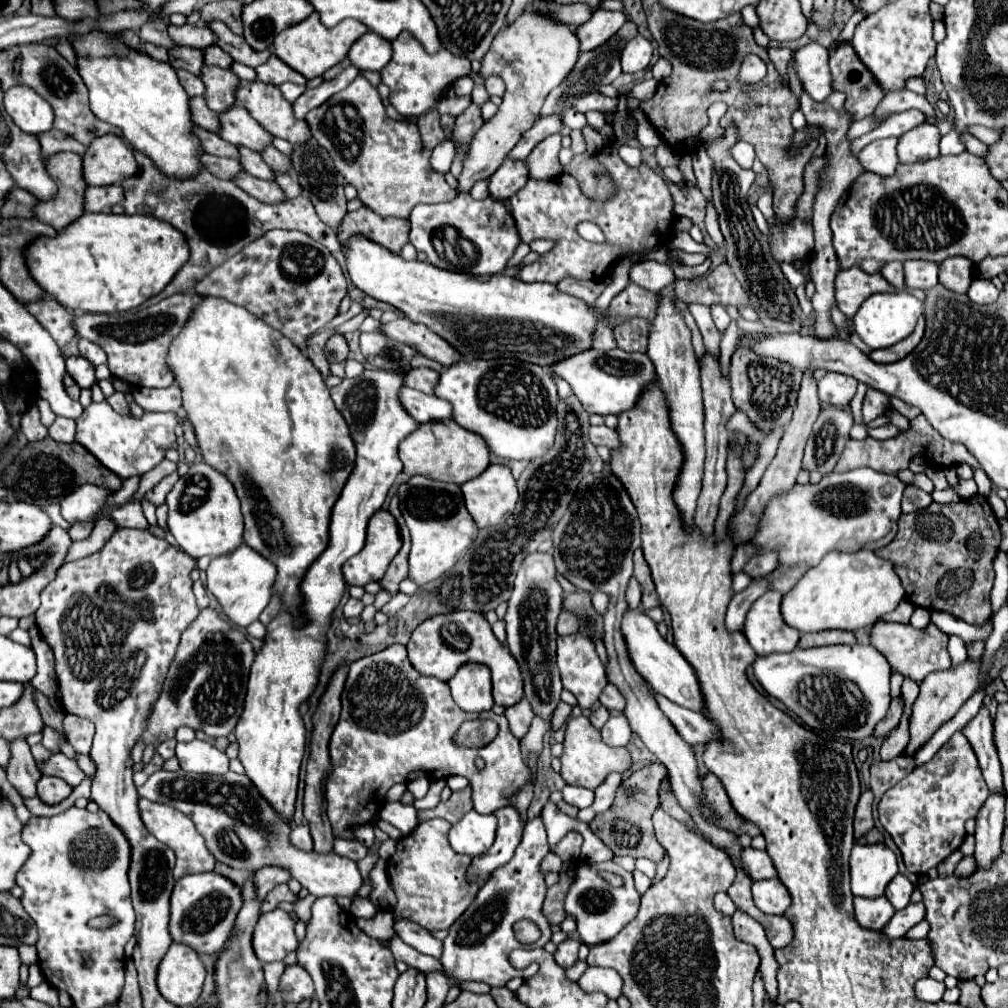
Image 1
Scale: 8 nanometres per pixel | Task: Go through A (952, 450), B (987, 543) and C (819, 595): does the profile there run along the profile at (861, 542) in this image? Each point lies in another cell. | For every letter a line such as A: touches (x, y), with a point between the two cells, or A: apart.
A: touches (867, 467)
B: touches (894, 535)
C: touches (841, 551)

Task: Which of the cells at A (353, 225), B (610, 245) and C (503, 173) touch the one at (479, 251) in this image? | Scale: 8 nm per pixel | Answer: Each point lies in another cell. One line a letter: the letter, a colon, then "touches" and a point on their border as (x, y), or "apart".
A: touches (409, 230)
B: touches (515, 225)
C: touches (495, 199)

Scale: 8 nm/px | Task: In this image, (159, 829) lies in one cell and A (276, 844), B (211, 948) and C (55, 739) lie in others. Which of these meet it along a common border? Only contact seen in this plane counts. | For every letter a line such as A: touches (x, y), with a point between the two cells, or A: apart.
A: touches (188, 818)
B: touches (194, 873)
C: apart

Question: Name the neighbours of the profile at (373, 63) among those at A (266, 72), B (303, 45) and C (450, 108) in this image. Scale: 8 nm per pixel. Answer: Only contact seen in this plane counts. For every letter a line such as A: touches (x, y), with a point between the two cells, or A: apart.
A: apart
B: touches (354, 42)
C: apart

